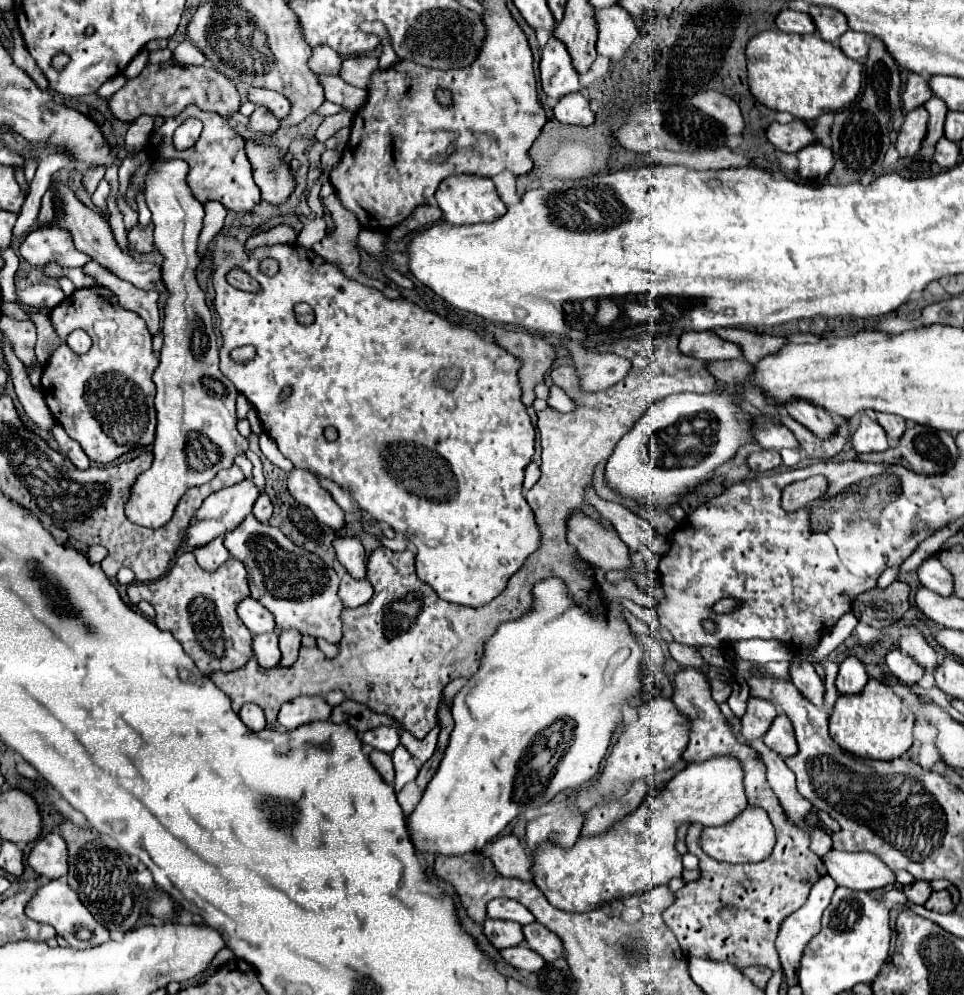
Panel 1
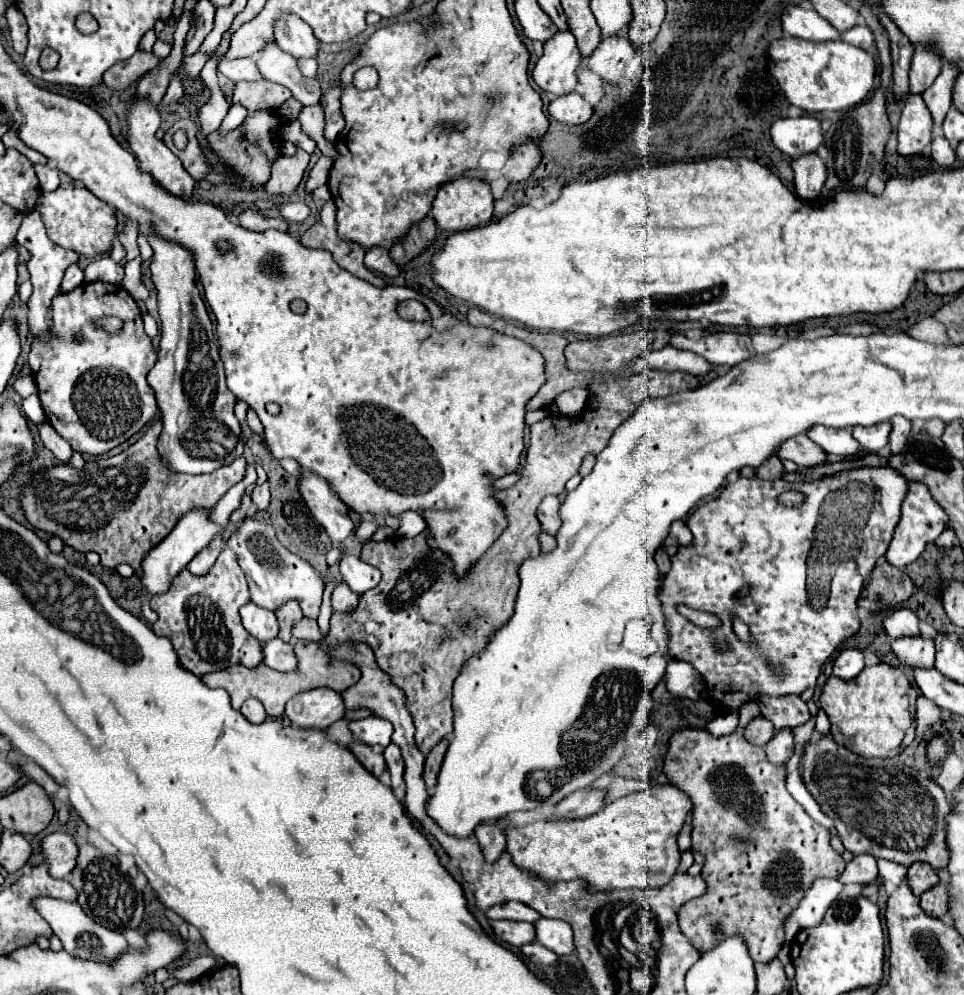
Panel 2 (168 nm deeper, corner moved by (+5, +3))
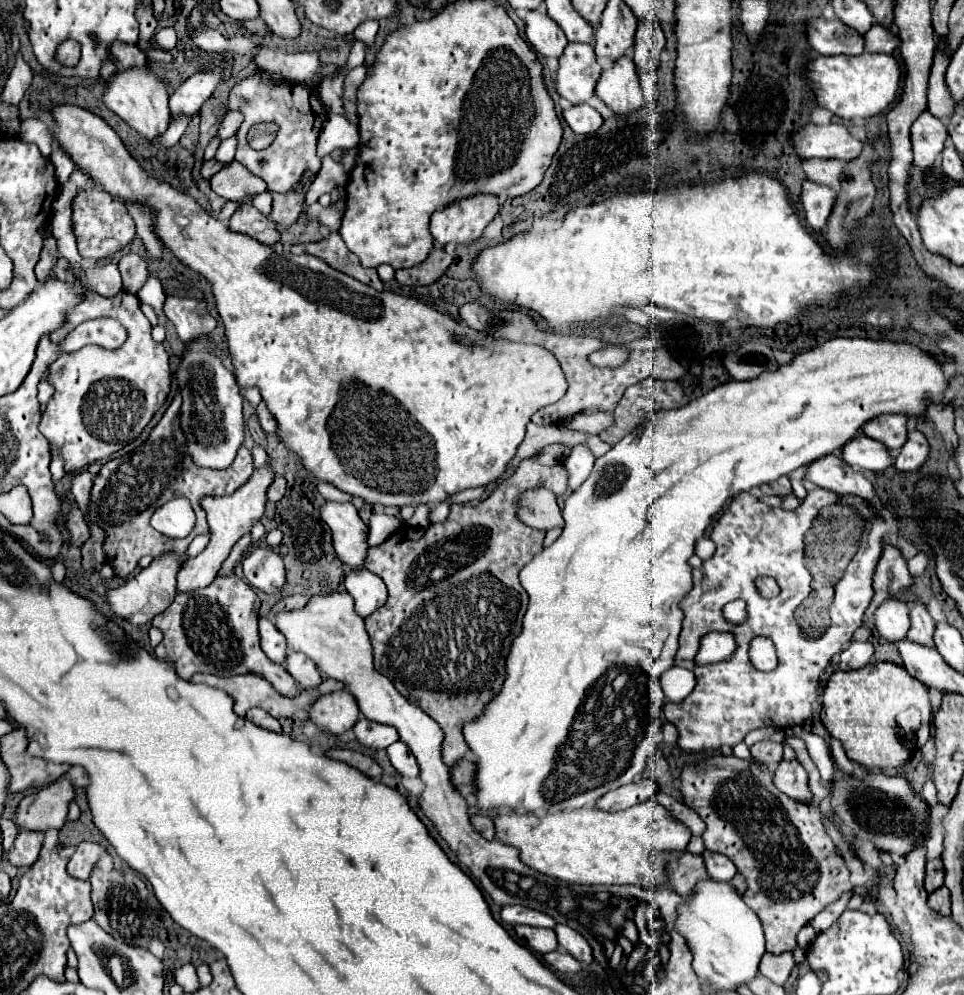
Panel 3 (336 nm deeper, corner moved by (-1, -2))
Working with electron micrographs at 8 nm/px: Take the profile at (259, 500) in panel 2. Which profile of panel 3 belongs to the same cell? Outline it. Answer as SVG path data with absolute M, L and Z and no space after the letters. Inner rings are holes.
M275 476L273 484L269 486L269 492L267 492L269 500L271 500L271 502L279 502L279 500L285 496L285 486L287 486L285 478L283 478L283 476Z

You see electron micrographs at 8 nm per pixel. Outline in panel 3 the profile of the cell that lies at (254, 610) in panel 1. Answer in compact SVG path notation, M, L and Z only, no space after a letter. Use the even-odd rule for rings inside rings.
M269 618L259 620L259 634L261 634L261 648L263 652L275 662L275 664L285 664L287 658L287 644L283 640L283 634L271 624Z

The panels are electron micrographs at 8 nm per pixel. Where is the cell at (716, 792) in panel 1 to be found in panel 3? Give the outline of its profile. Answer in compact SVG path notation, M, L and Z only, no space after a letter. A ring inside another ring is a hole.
M647 800L617 812L583 808L555 812L543 818L517 812L497 814L493 816L493 824L497 840L517 848L523 864L573 884L659 886L665 880L663 856L659 852L681 852L691 838L691 832L657 800ZM653 852L657 858L651 858Z

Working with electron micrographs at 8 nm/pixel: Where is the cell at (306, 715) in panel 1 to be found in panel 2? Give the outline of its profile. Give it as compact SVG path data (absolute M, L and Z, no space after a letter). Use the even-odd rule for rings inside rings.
M319 687L297 693L285 705L289 721L303 729L325 729L343 717L343 699L339 693Z

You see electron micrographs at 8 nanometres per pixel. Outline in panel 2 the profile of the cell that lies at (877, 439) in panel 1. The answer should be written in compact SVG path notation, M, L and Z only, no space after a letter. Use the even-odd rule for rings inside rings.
M889 421L877 423L873 427L853 427L853 437L863 449L867 449L869 453L877 453L889 441Z

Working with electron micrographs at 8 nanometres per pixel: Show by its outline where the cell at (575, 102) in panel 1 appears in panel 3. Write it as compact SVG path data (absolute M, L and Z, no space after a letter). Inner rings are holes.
M589 104L571 106L569 110L563 112L563 118L575 134L591 134L603 124L601 114L597 110L593 110Z

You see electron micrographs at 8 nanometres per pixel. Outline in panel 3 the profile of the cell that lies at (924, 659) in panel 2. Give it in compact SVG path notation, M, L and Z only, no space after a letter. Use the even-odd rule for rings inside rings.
M919 600L911 602L911 610L909 610L909 620L911 620L911 628L907 632L907 640L915 640L917 644L927 644L933 646L933 630L935 630L935 620L929 616L927 606Z

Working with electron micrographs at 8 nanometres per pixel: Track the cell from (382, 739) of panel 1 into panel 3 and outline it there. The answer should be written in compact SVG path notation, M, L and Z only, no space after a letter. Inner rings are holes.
M367 718L357 720L357 724L355 724L353 730L355 730L357 740L361 744L369 746L369 748L387 748L387 746L391 746L393 742L399 740L395 728L383 726L379 722L371 722Z

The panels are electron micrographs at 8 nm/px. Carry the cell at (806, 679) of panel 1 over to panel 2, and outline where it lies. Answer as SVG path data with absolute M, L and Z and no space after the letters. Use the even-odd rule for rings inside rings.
M761 695L757 697L761 715L773 721L775 729L799 727L811 719L807 703L801 695Z

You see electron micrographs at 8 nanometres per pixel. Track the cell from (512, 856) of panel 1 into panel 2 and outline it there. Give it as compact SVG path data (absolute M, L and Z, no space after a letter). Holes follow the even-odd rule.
M481 825L477 827L475 831L475 837L479 841L479 847L487 859L487 863L495 863L499 861L499 857L505 853L505 847L507 847L507 839L505 839L505 833L501 827L497 825Z

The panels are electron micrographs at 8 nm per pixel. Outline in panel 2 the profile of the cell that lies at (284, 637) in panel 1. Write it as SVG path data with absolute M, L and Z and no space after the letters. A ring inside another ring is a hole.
M289 601L289 603L285 603L285 607L279 607L275 611L275 615L279 619L279 639L289 641L291 639L291 627L303 617L301 607L295 601Z

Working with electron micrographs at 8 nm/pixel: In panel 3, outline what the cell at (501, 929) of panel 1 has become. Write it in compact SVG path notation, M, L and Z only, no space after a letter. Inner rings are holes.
M515 926L517 936L523 944L539 954L547 954L557 948L557 936L549 928L533 928L533 926Z

